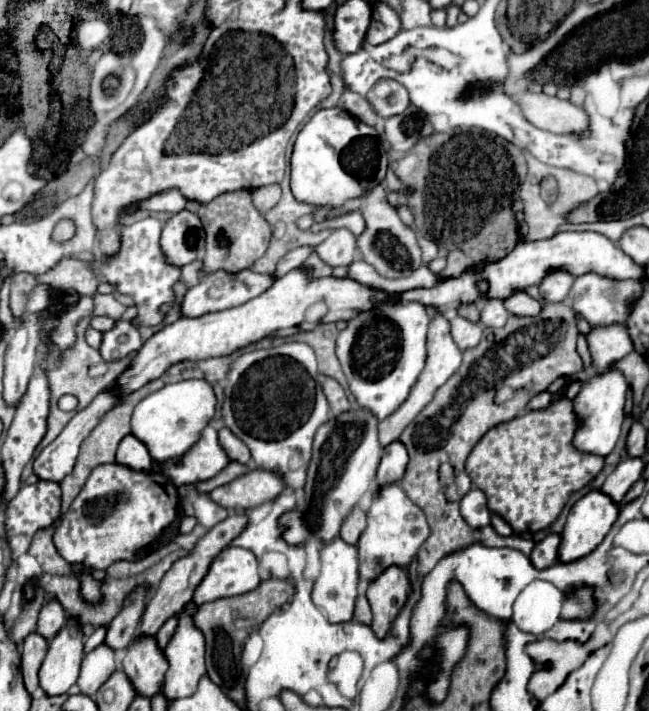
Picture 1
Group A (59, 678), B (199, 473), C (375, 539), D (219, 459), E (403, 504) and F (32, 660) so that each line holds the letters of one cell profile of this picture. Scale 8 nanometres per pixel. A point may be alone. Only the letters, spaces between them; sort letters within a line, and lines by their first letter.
A
B D
C E
F

